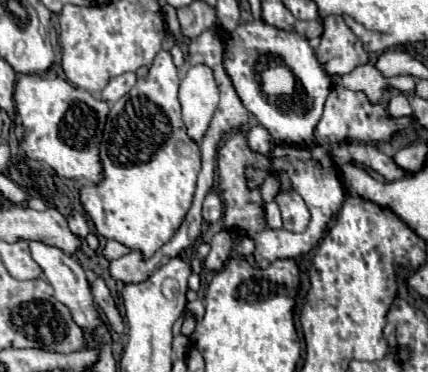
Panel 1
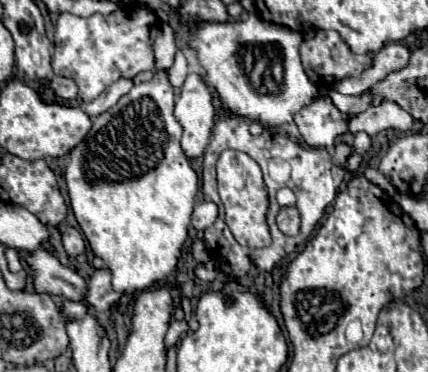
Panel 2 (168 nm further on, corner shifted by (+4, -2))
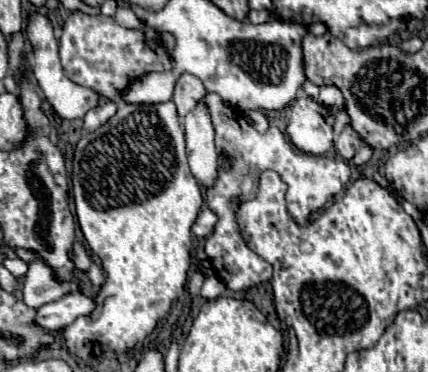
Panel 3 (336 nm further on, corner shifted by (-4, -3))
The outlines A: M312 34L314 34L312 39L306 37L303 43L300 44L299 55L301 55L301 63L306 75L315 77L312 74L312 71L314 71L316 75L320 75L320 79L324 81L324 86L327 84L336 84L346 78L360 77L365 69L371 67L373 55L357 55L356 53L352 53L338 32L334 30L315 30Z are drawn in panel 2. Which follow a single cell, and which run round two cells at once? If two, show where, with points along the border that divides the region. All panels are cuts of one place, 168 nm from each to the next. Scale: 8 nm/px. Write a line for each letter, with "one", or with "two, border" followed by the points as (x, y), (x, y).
A: one

